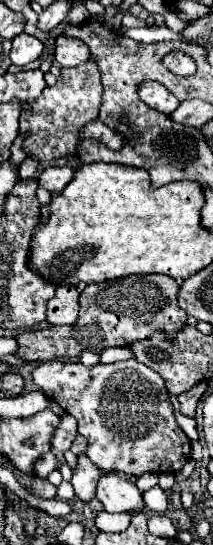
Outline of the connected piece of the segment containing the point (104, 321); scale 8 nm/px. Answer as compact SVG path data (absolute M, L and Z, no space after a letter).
M148 274L148 276L128 276L128 278L118 278L112 282L102 282L102 284L88 284L84 292L80 294L80 314L78 320L72 326L50 326L44 330L28 330L22 332L18 340L18 354L20 358L28 362L46 362L46 360L56 360L56 358L76 358L84 350L100 354L102 350L110 346L130 346L132 342L150 338L156 330L166 330L166 332L180 332L186 326L184 310L180 310L176 298L178 298L178 282L170 276L162 274Z

